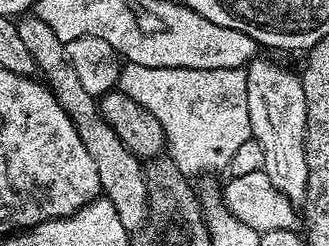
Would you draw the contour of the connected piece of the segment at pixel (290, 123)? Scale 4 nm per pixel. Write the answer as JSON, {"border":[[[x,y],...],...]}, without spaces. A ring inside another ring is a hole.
{"border":[[[257,57],[246,68],[246,109],[250,114],[251,133],[263,149],[264,172],[279,192],[298,203],[306,189],[305,127],[306,96],[301,76],[287,71],[280,63],[267,63]]]}

